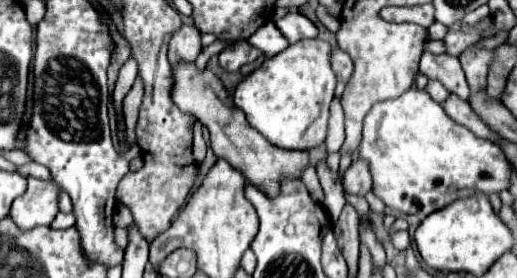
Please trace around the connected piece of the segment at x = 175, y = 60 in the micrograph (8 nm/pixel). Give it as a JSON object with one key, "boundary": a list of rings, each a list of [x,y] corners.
{"boundary":[[[182,25],[180,33],[174,33],[168,49],[168,61],[172,67],[178,67],[180,63],[194,63],[196,57],[202,51],[200,43],[200,31],[196,27]]]}

